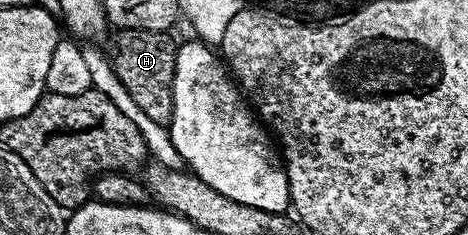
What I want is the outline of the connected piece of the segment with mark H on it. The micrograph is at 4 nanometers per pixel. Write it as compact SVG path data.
M119 30L114 39L114 55L112 53L112 64L116 77L123 83L136 105L144 111L145 116L163 125L169 124L172 117L172 81L176 69L176 53L178 47L169 38L165 31L124 31Z

